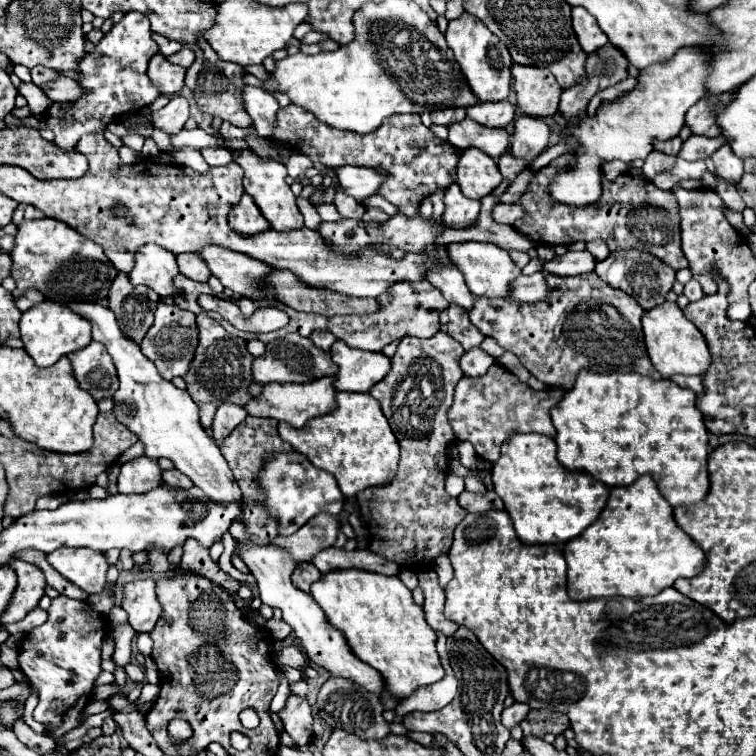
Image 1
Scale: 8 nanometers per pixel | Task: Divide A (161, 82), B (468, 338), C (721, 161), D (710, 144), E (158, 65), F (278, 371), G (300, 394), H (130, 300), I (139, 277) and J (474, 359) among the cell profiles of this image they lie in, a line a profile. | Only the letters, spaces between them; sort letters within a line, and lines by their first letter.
A E
B
C
D
F
G
H
I
J

